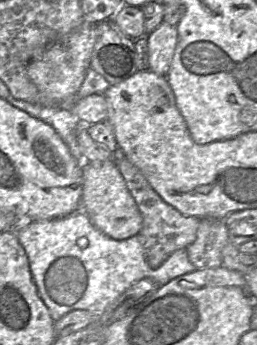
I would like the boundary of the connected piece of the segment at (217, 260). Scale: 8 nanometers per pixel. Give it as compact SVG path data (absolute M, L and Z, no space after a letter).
M200 219L195 241L186 247L196 269L221 267L222 250L229 242L229 227L222 219Z

